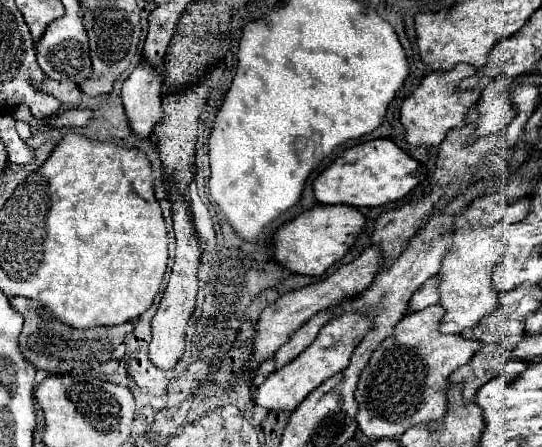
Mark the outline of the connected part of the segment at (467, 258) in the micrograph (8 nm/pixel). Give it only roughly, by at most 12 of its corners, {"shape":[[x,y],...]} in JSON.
{"shape":[[503,222],[459,228],[443,260],[443,334],[493,312]]}

